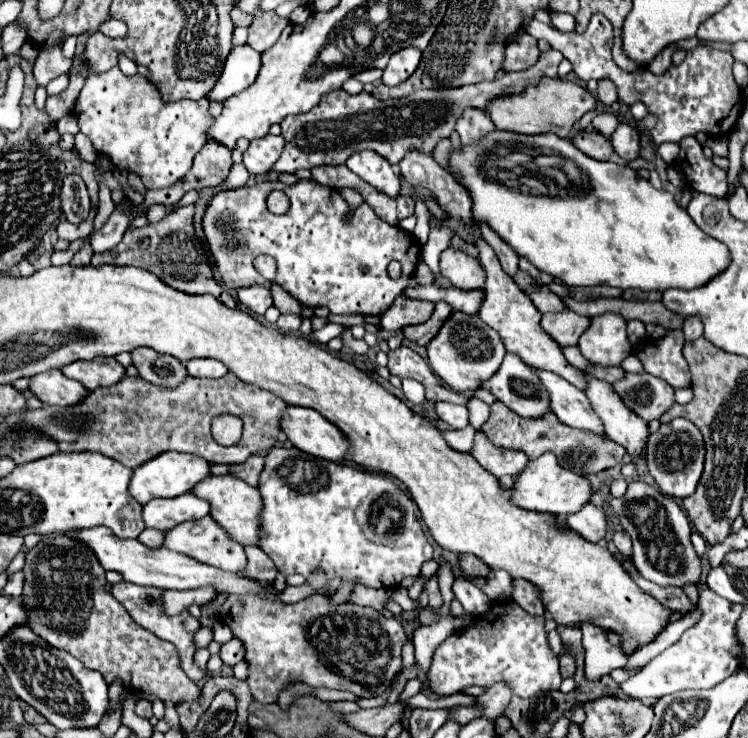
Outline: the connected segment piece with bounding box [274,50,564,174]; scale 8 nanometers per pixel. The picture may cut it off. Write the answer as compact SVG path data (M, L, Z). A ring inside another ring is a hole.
M548 50L540 54L536 66L524 72L508 72L498 80L472 86L420 90L404 98L392 98L388 102L382 102L368 92L360 92L358 96L350 96L344 90L330 92L310 112L286 116L280 122L286 144L280 160L274 164L274 170L294 174L302 168L312 170L316 166L340 166L348 160L348 156L362 150L374 150L390 164L398 164L412 150L432 154L438 140L448 138L454 132L456 120L462 116L464 108L478 108L486 112L486 104L496 96L520 94L526 86L538 84L542 78L556 78L556 68L562 58L564 56L558 50Z

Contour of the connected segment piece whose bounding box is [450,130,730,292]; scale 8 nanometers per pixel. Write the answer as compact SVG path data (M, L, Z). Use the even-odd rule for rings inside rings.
M494 130L476 146L452 152L450 166L456 180L472 192L474 216L488 222L518 256L528 258L538 270L560 278L568 286L606 284L618 290L638 288L642 292L664 292L668 288L694 290L702 288L730 264L728 248L704 234L670 192L654 188L630 166L596 162L584 156L568 138L558 138L556 134L522 136ZM514 144L550 148L552 154L574 160L586 172L586 182L580 188L572 188L578 192L574 194L576 198L570 198L572 194L566 194L568 198L554 198L530 188L528 178L520 176L520 166L502 162L514 150Z

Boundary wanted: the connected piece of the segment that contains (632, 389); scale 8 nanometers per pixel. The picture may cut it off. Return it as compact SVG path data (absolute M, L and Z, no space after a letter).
M646 372L626 374L622 380L614 382L612 388L624 400L626 408L646 422L660 418L660 414L674 404L674 388Z

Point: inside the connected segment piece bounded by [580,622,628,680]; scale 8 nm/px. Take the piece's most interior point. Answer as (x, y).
(602, 657)

